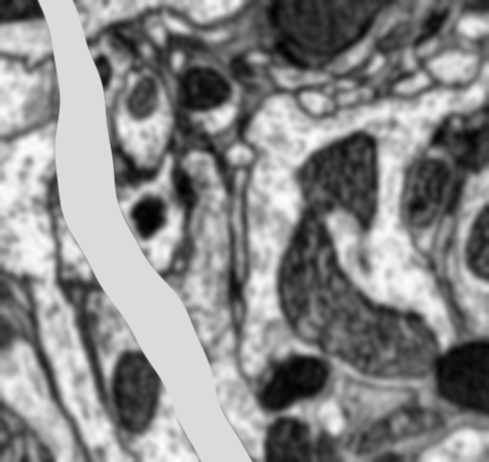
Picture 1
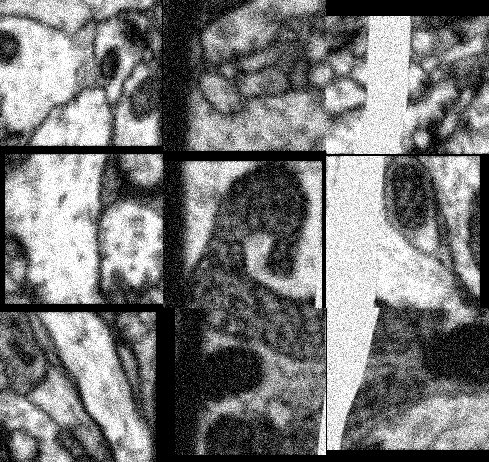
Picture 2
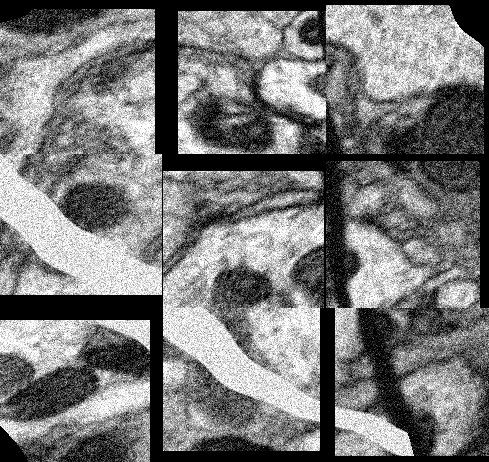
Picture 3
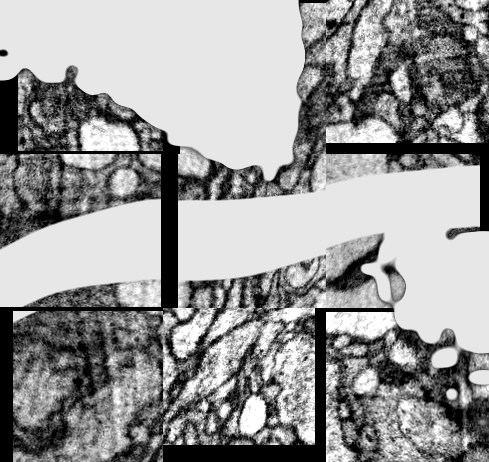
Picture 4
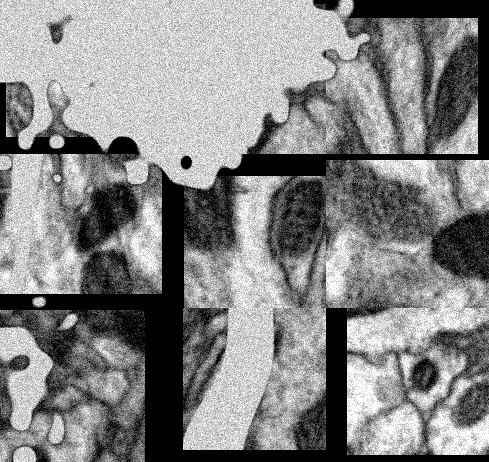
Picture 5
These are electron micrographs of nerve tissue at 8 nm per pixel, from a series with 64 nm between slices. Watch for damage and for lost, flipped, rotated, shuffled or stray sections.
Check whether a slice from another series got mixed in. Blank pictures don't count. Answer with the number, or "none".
4

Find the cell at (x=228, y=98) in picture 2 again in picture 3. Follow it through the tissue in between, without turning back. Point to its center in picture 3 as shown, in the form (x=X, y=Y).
(x=366, y=202)

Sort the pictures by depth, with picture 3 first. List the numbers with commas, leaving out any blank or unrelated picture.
3, 5, 1, 2

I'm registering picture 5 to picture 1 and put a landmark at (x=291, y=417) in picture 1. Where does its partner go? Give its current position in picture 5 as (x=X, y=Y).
(x=107, y=250)

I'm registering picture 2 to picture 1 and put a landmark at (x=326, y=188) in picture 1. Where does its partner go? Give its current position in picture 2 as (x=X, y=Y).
(x=244, y=215)

